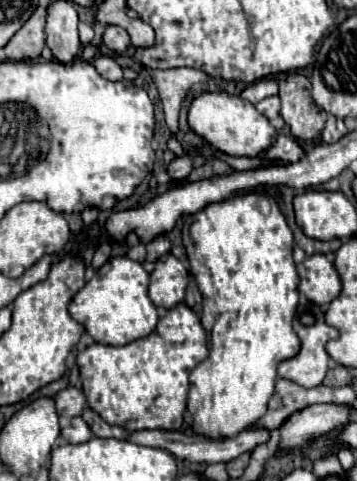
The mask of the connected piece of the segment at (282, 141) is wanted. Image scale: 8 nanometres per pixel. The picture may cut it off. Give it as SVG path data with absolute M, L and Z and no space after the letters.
M279 135L279 141L275 141L275 145L267 149L267 153L261 153L261 155L267 155L269 159L281 159L285 163L297 163L299 159L303 159L305 149L295 137Z

